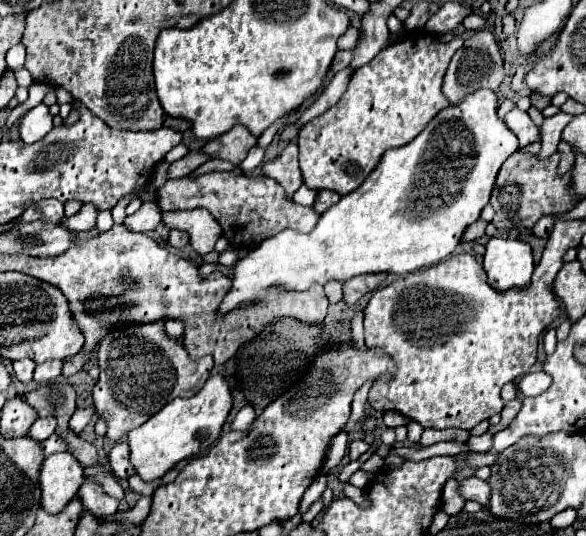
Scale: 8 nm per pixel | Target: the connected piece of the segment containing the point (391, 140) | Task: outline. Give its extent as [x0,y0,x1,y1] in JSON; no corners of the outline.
[299,32,463,194]

